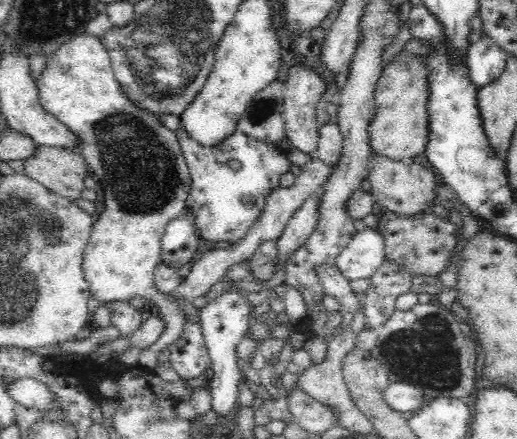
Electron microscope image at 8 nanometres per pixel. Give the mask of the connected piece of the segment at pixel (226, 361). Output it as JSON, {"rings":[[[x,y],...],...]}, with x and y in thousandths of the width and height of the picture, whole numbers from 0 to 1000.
{"rings":[[[435,665],[424,674],[410,692],[400,692],[389,704],[387,722],[391,727],[391,761],[398,777],[402,811],[410,822],[404,841],[408,872],[406,891],[410,897],[408,936],[420,952],[441,957],[445,936],[460,918],[462,891],[458,888],[460,868],[466,859],[462,838],[455,825],[456,786],[478,759],[480,740],[489,733],[482,722],[485,697],[470,686],[458,665]]]}

